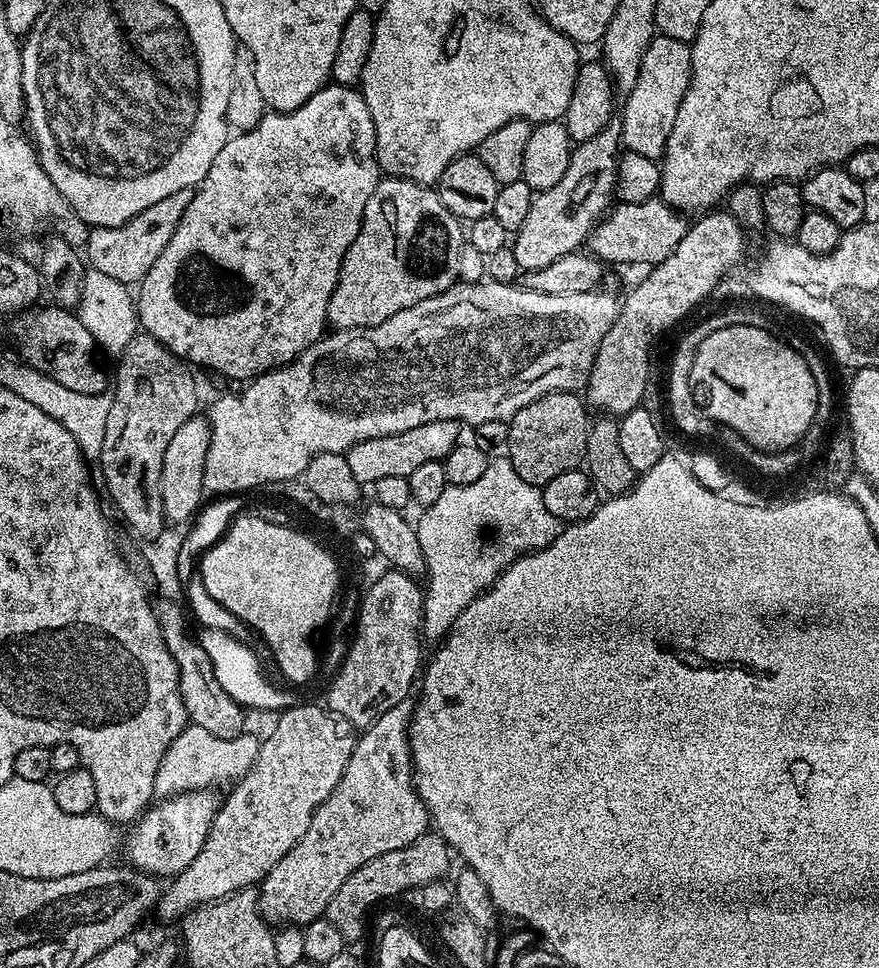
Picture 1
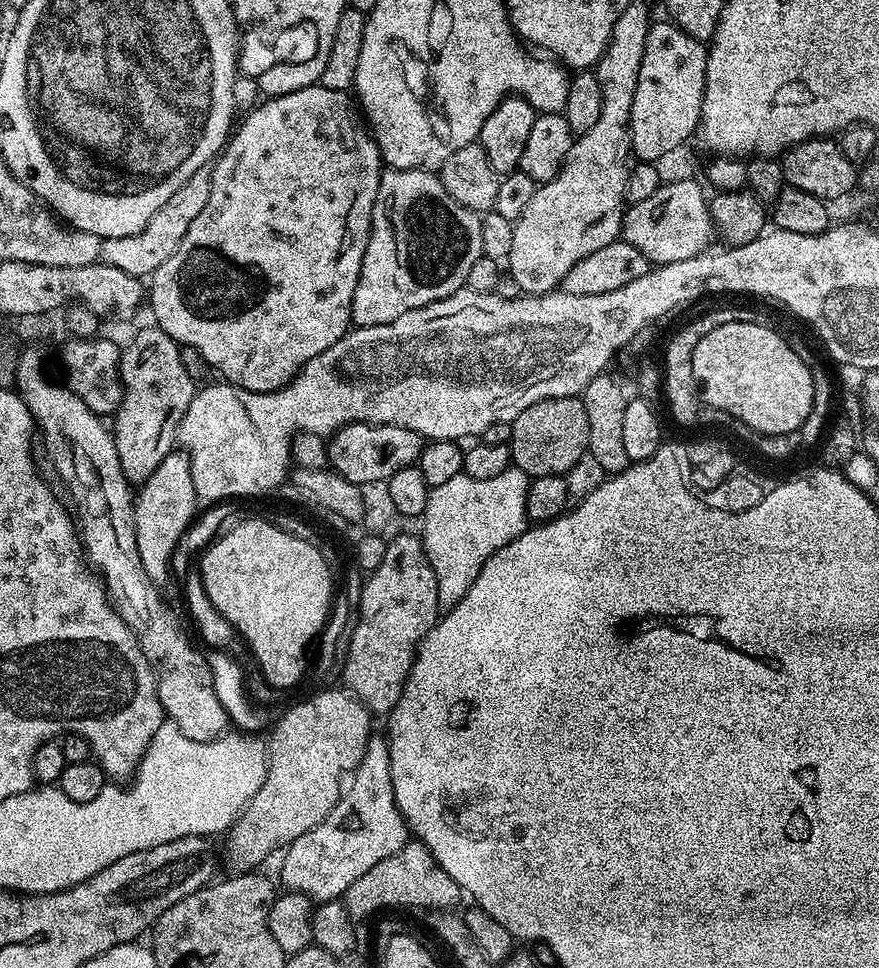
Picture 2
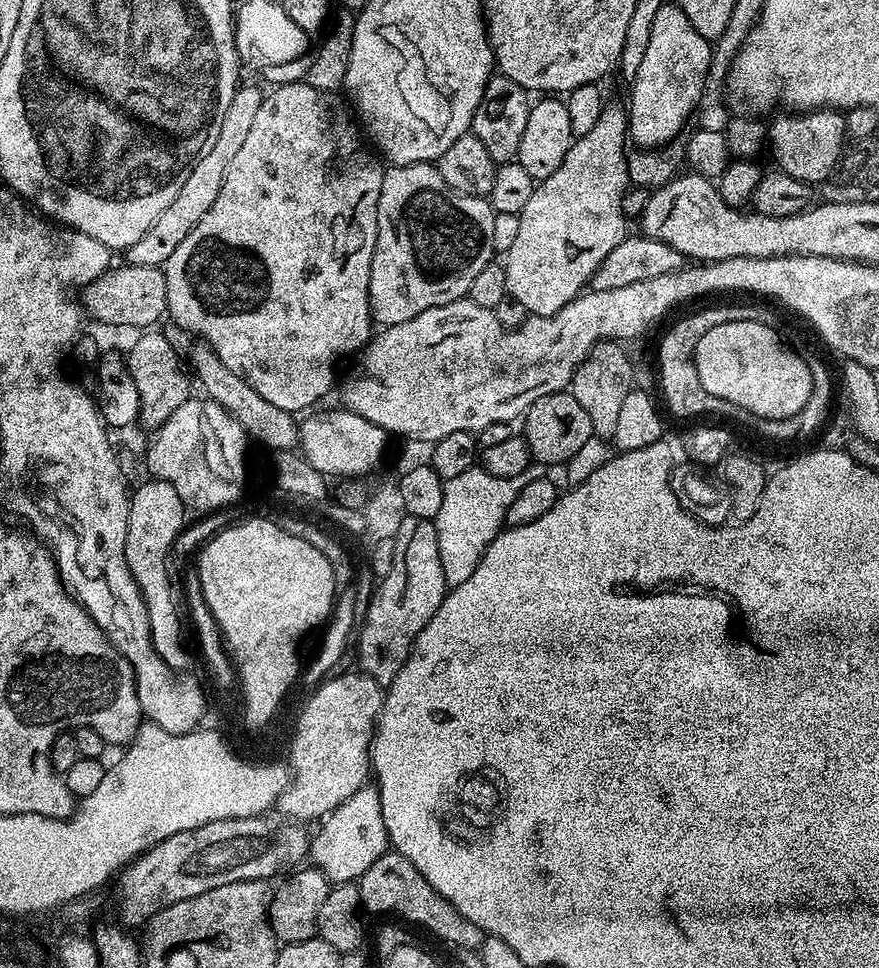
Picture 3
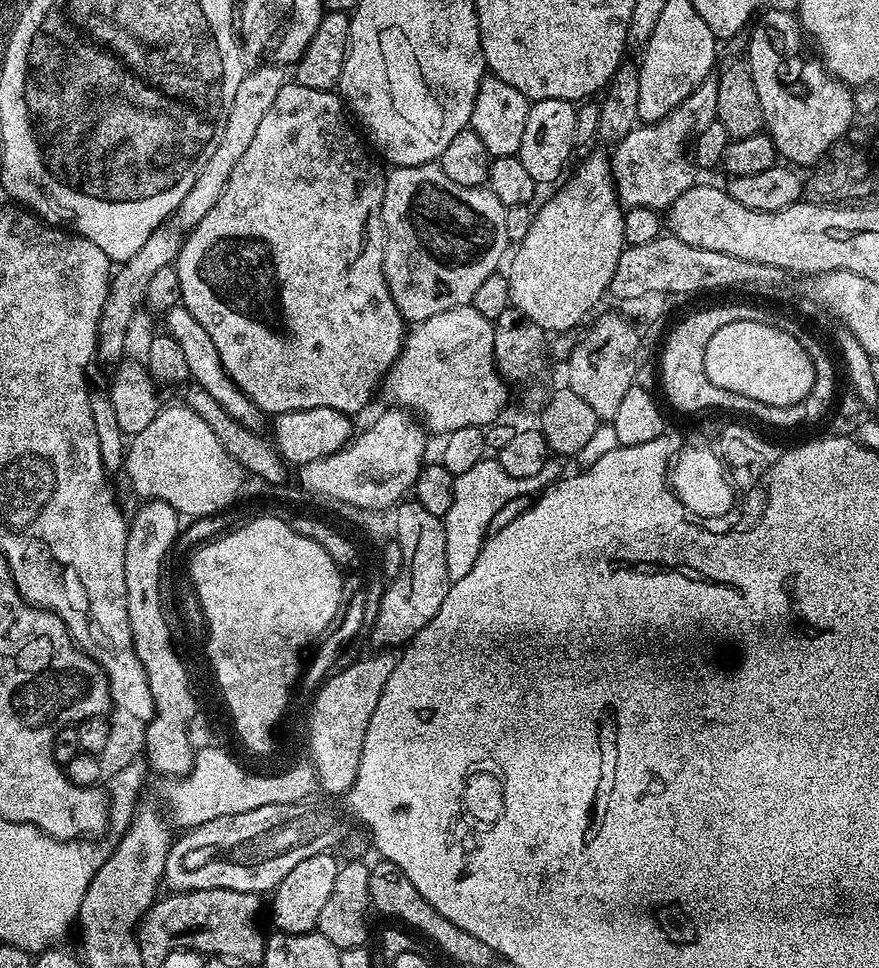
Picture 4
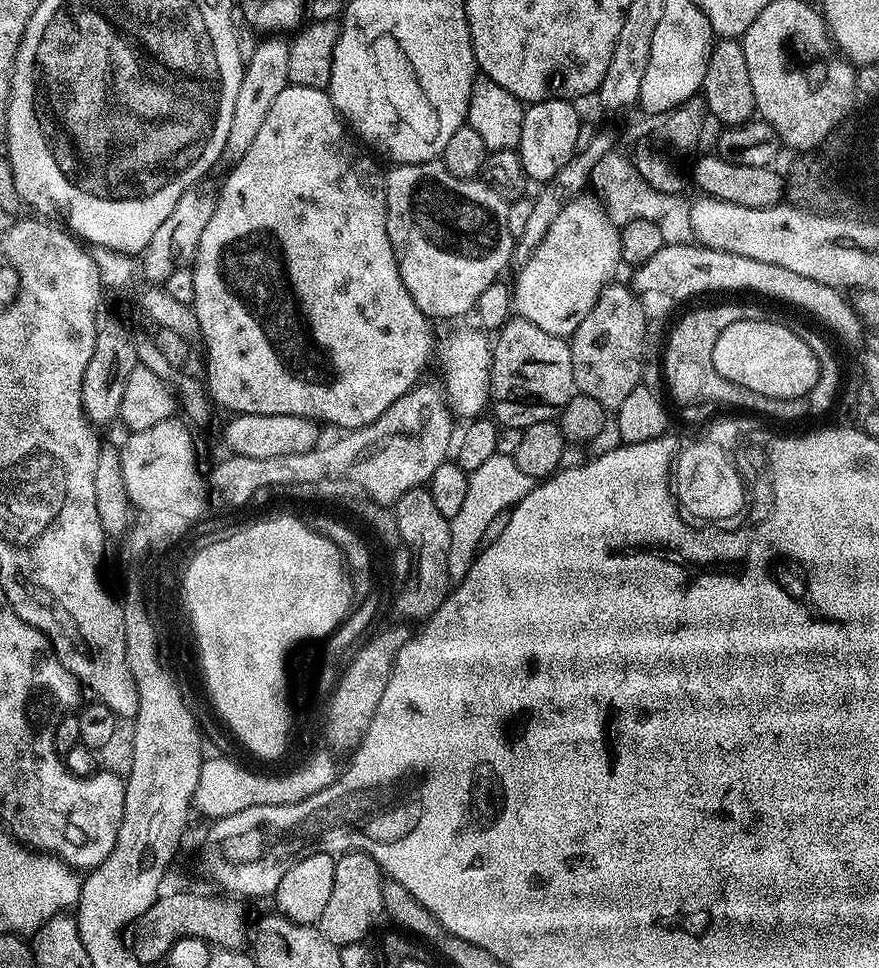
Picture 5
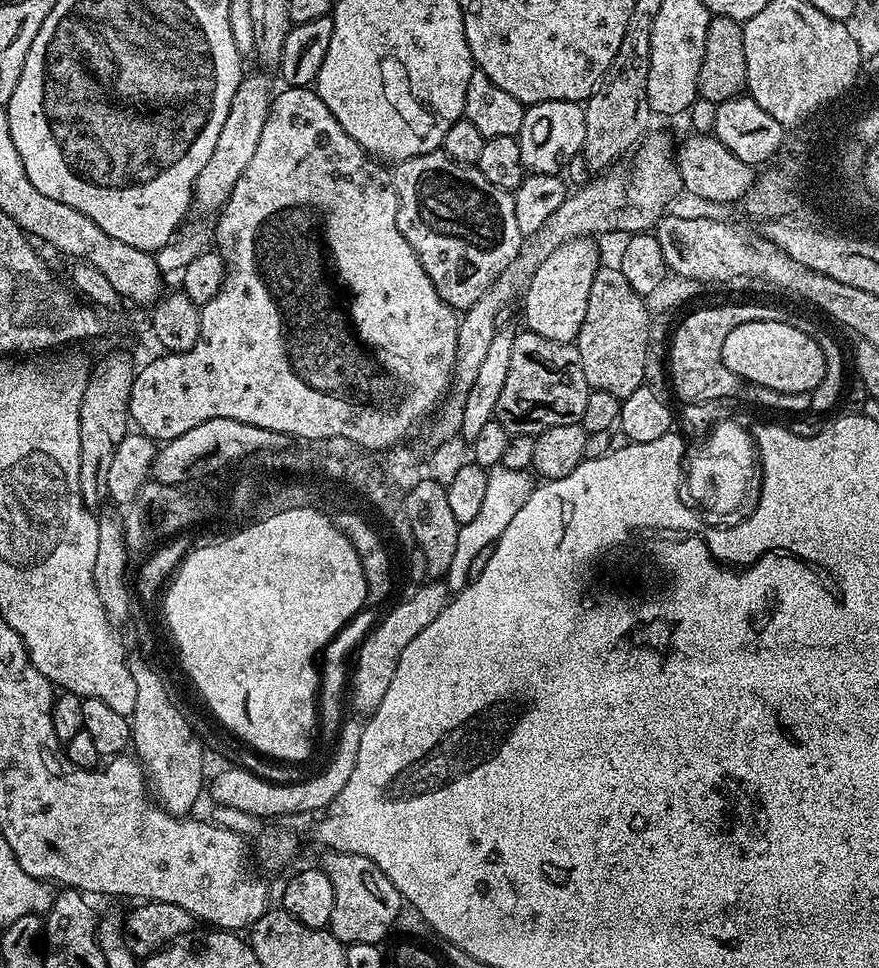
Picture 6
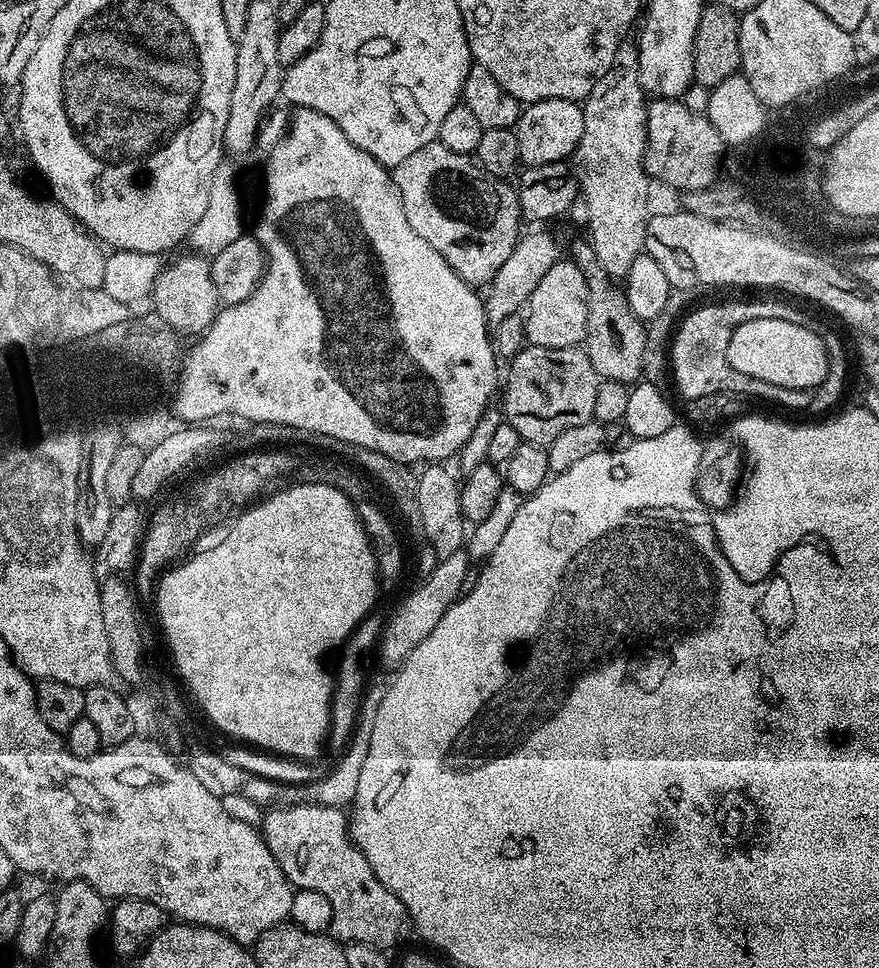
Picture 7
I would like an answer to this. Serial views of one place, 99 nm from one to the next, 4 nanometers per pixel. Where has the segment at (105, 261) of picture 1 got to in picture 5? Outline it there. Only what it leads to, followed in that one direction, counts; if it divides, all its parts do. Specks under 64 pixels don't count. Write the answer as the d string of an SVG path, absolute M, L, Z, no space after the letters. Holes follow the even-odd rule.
M280 34L265 36L268 36L265 40L264 37L257 39L254 58L250 58L244 66L244 77L238 86L238 99L234 102L234 118L230 118L230 134L228 135L227 146L229 153L239 154L250 150L262 122L266 119L266 114L270 111L270 106L274 103L274 98L278 98L278 94L282 94L282 90L289 85L289 41L283 40L280 37L283 35Z

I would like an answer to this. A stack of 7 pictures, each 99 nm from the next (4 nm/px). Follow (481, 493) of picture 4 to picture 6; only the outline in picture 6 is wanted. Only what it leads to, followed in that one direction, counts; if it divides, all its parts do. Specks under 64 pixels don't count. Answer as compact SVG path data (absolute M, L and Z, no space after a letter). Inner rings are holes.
M503 466L487 469L486 495L482 501L482 507L478 510L478 515L470 522L460 526L458 530L458 547L454 549L454 562L450 562L450 570L446 577L449 593L461 592L468 585L470 565L474 563L474 558L485 546L495 544L502 530L510 526L514 514L522 510L526 498L530 498L534 487L534 476L528 470L510 470Z

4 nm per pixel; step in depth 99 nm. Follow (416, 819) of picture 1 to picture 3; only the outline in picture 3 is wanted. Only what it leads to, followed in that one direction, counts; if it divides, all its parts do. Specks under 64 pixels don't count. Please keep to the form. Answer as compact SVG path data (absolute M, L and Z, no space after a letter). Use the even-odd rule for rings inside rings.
M363 786L358 789L350 798L346 798L346 802L323 817L320 826L320 833L312 840L311 863L333 885L359 881L360 875L370 870L372 863L389 851L390 841L386 822L382 818L380 793L375 787Z

